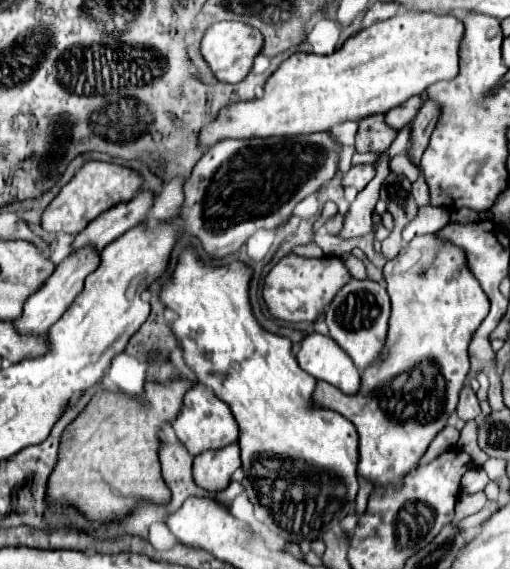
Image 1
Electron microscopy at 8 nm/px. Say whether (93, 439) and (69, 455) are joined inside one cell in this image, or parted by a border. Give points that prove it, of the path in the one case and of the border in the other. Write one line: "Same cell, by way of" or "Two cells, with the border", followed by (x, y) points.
Same cell, by way of (81, 452)

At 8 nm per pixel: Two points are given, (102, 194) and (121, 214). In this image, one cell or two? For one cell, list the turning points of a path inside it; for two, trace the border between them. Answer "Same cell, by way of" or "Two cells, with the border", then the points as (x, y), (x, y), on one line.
Two cells, with the border (76, 236), (94, 221), (96, 217), (103, 215), (106, 211), (120, 203), (130, 201), (140, 190)

